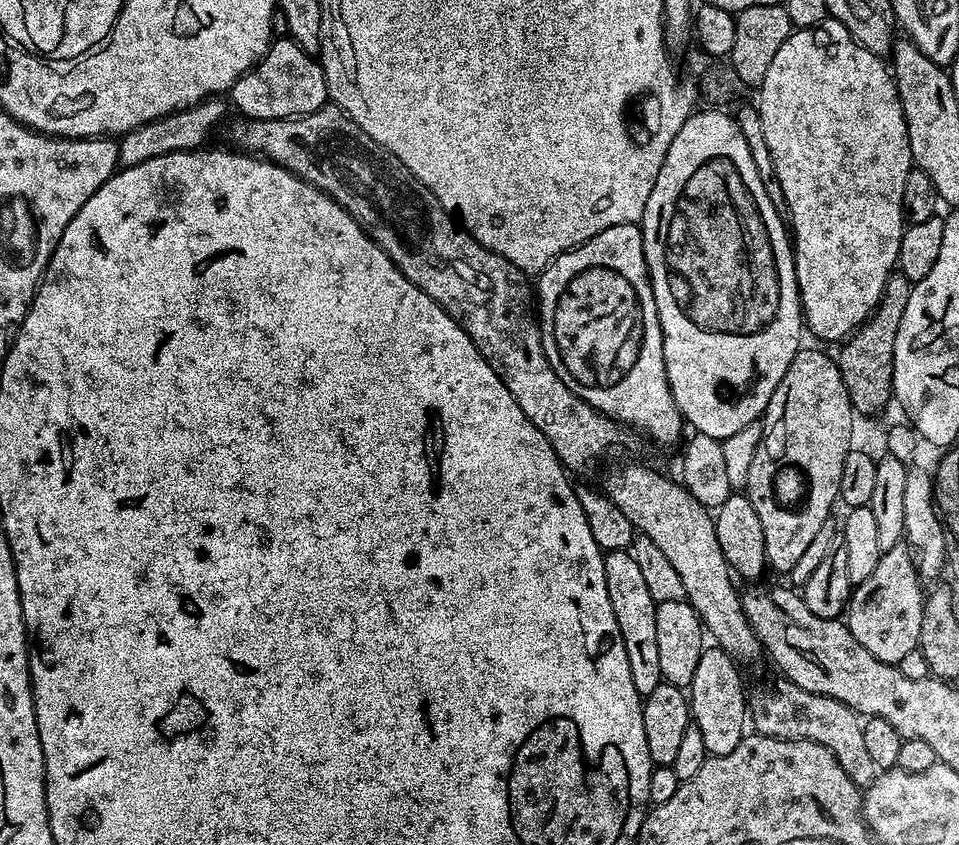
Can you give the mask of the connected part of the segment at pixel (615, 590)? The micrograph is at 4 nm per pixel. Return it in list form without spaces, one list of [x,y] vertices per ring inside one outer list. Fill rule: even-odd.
[[[631,551],[609,552],[604,558],[606,590],[610,590],[610,606],[614,606],[614,618],[618,618],[618,630],[622,630],[622,642],[626,646],[626,658],[630,658],[630,676],[641,697],[648,696],[654,686],[662,683],[662,666],[658,659],[658,622],[656,601],[650,596],[649,587],[641,573],[641,567]]]

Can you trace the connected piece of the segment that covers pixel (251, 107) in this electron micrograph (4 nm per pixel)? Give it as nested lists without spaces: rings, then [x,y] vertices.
[[[290,38],[273,39],[267,54],[230,90],[241,117],[250,120],[290,120],[329,103],[324,71],[316,56],[308,56]]]

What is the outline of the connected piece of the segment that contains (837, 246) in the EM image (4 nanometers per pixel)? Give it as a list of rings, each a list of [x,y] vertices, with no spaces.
[[[829,18],[813,28],[795,29],[792,36],[786,38],[786,42],[782,42],[778,54],[774,54],[774,62],[770,62],[770,70],[766,70],[766,78],[759,86],[758,95],[760,95],[758,107],[762,118],[762,130],[766,134],[766,147],[770,149],[770,158],[774,162],[774,174],[782,186],[782,194],[786,194],[787,219],[790,221],[790,239],[794,245],[796,285],[800,291],[803,323],[807,331],[809,328],[820,340],[841,339],[840,341],[843,341],[861,324],[868,321],[869,316],[876,311],[878,302],[882,298],[882,290],[897,267],[900,239],[906,227],[902,210],[902,190],[906,186],[906,174],[910,174],[914,165],[906,126],[906,114],[902,110],[896,81],[889,65],[881,57],[870,54],[870,50],[866,50],[866,46],[859,44],[850,34],[850,30],[842,26],[842,22]]]

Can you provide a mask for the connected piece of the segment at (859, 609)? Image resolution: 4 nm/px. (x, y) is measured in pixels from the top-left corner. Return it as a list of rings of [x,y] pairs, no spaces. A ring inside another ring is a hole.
[[[904,542],[881,552],[874,574],[853,587],[846,609],[846,623],[850,634],[854,634],[856,641],[866,646],[874,658],[899,666],[906,654],[918,648],[926,595],[925,589],[920,587],[922,581],[912,560],[912,550]]]

